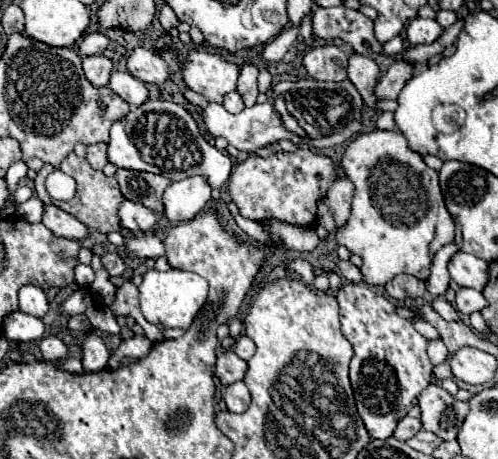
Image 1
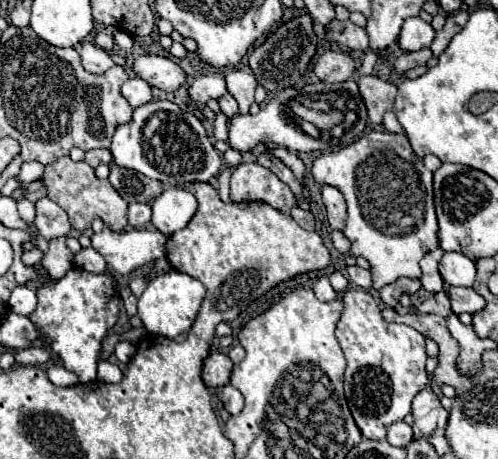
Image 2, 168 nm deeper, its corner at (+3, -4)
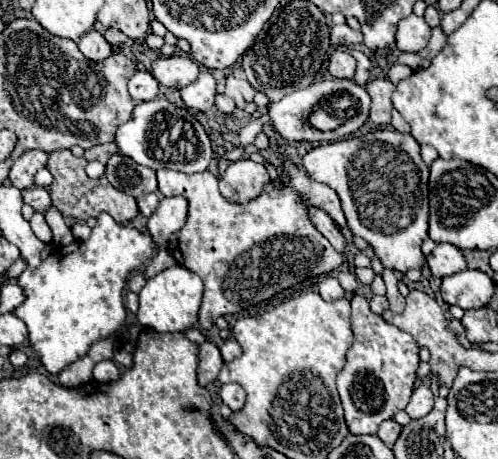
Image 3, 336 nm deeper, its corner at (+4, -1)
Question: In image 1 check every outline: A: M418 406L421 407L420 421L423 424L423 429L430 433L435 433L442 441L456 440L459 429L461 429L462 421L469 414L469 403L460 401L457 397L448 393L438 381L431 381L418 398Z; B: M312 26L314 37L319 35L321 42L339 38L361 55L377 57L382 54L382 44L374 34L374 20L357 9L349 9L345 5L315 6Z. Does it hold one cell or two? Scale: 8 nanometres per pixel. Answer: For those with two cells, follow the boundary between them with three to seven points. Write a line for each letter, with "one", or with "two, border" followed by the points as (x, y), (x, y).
A: one
B: one

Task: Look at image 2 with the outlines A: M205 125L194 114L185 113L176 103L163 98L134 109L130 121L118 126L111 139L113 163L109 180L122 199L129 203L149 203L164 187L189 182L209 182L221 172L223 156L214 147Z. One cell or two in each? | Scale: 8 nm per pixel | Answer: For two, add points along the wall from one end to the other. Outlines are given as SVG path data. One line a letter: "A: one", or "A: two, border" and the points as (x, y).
A: two, border (113, 162), (146, 174), (150, 178), (158, 180), (164, 186)

